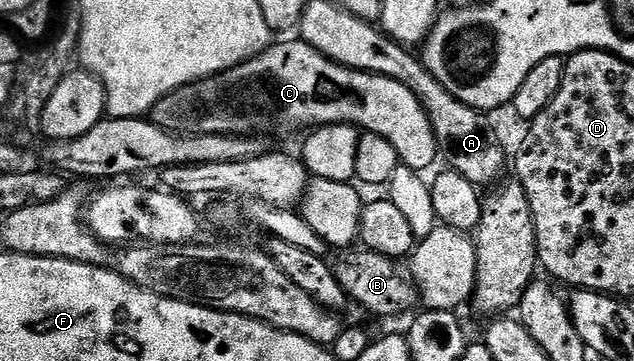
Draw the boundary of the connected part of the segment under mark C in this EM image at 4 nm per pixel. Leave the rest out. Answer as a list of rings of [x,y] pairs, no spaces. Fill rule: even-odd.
[[[294,41],[294,43],[274,42],[263,53],[256,55],[254,59],[249,59],[246,63],[241,63],[238,67],[233,67],[230,71],[224,71],[218,75],[213,75],[209,79],[202,79],[200,83],[189,83],[185,87],[179,88],[178,91],[172,91],[167,98],[161,99],[153,106],[151,118],[153,122],[158,123],[163,130],[171,131],[179,135],[244,135],[246,137],[270,137],[269,135],[277,135],[280,131],[289,131],[292,127],[316,129],[318,127],[326,127],[332,123],[349,123],[352,127],[356,127],[362,132],[378,135],[387,141],[391,141],[391,145],[395,145],[395,153],[397,154],[398,160],[400,160],[404,166],[410,167],[412,171],[425,173],[425,170],[436,161],[437,155],[439,159],[437,138],[433,132],[433,126],[429,120],[429,115],[423,109],[421,102],[415,97],[415,93],[411,93],[411,89],[406,83],[400,83],[386,75],[372,75],[370,71],[356,71],[350,67],[345,67],[341,63],[336,63],[327,57],[323,57],[314,47],[300,41]]]

